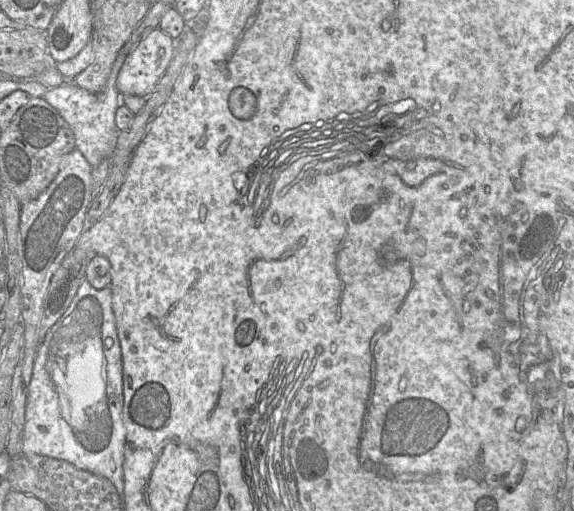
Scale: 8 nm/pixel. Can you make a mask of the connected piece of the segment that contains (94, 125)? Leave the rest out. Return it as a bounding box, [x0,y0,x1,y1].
[43,50,126,168]

